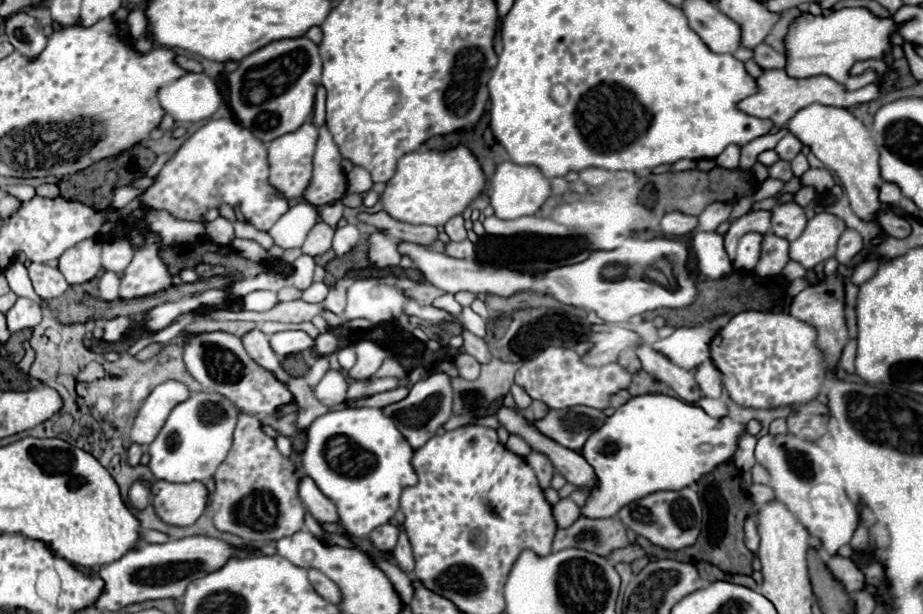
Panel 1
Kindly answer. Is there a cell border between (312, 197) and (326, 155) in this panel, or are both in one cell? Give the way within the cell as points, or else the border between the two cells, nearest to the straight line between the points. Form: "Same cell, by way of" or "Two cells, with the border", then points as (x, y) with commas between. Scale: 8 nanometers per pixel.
Same cell, by way of (322, 192)

